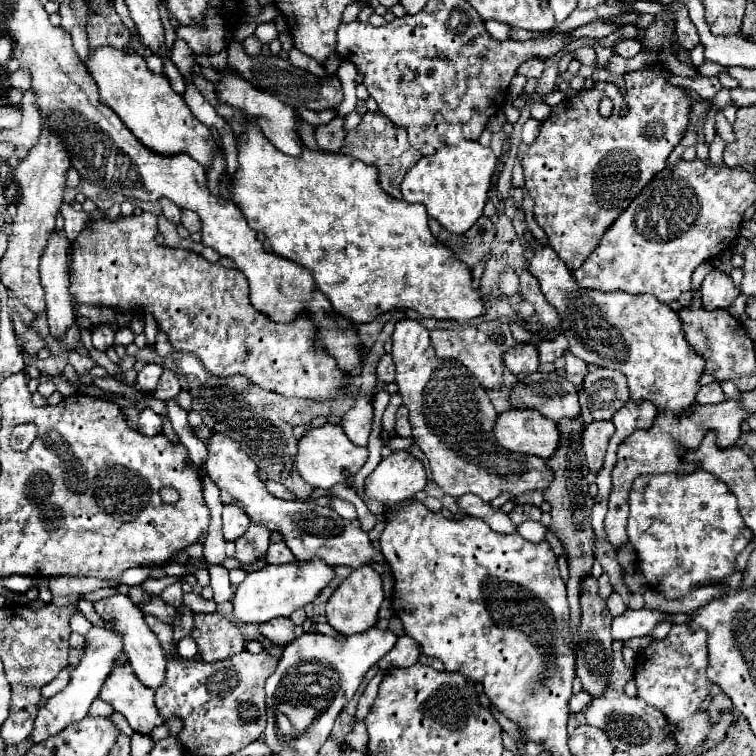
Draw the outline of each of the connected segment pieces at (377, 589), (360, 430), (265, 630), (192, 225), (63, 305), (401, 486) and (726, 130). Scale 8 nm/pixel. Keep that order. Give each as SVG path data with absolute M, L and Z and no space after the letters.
M363 565L359 569L353 569L353 573L333 591L333 595L327 601L327 623L341 631L343 635L353 635L371 629L377 623L377 611L383 601L383 587L381 587L381 575L371 569L369 565Z
M363 395L357 397L355 407L343 415L343 431L355 445L367 445L373 421L373 407L371 401Z
M279 617L279 619L271 619L267 623L259 625L261 635L279 643L279 645L287 645L295 639L293 635L293 623L287 617Z
M181 211L181 223L183 223L183 227L187 229L187 231L199 231L201 229L201 225L199 225L199 217L193 213L193 211Z
M53 231L41 255L41 283L47 299L47 323L57 341L63 341L75 315L69 295L69 269L67 269L69 239L65 231Z
M393 451L381 459L377 469L365 479L365 495L391 507L413 497L427 483L423 463L409 451Z
M717 113L715 129L717 129L717 133L721 135L721 139L725 141L725 145L731 145L731 143L735 141L735 133L733 133L733 127L727 123L727 119L725 119L725 117L721 117L721 123L719 123L719 113Z

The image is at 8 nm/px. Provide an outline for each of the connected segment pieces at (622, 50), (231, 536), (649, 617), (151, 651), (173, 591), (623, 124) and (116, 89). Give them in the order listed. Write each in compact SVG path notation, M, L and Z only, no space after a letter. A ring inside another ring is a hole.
M625 39L619 43L615 53L621 57L635 57L639 51L641 51L641 43L637 39Z
M233 503L223 507L223 535L227 541L235 541L237 537L241 537L247 525L247 513L241 511L241 507L233 507Z
M627 609L623 615L613 617L611 637L613 641L643 637L643 635L649 635L659 621L669 621L669 615L659 611L649 611L649 609L639 609L639 611Z
M121 593L93 601L93 607L105 619L105 623L113 625L115 633L119 633L119 637L123 639L125 653L127 653L129 663L131 663L135 675L139 677L139 681L151 689L157 689L163 683L163 675L165 675L165 653L159 645L159 639L155 639L155 633L145 623L143 611L127 595L121 595Z
M179 583L169 585L169 587L161 593L161 599L163 599L167 605L179 607L179 605L183 603L183 591L181 591L181 585L179 585Z
M657 61L643 69L625 73L625 87L597 81L591 89L565 97L551 109L549 119L543 121L535 143L529 145L527 155L521 161L525 171L525 189L535 201L535 219L545 231L549 245L571 271L583 265L589 253L597 247L605 229L619 217L619 213L647 185L647 181L663 171L667 157L679 145L689 127L693 99L685 87L671 85L667 77L671 77L671 71L663 61ZM603 97L613 101L613 113L609 119L599 115L599 103ZM625 105L627 113L621 115Z
M117 47L89 49L89 57L83 65L99 87L101 103L111 107L145 147L161 155L191 155L209 171L209 189L217 195L217 181L225 173L225 159L219 153L209 127L191 113L185 99L171 89L165 75L151 73L141 55L133 55L129 49L119 51Z

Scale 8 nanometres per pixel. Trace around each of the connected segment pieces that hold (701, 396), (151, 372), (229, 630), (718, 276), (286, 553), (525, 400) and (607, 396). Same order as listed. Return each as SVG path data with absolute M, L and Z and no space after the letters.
M709 383L705 387L699 389L695 401L699 405L709 405L709 403L721 403L725 397L723 397L723 391L721 391L721 385L719 383Z
M149 363L149 365L145 365L145 367L137 373L137 385L139 385L141 389L145 389L149 395L153 395L161 373L163 373L163 367Z
M195 613L195 627L191 631L203 661L229 659L245 649L241 631L227 617L219 613Z
M713 269L701 285L701 299L705 309L727 309L739 295L741 291L735 287L733 279L719 269Z
M273 543L267 549L267 563L275 563L275 565L285 565L285 563L293 563L295 557L291 553L291 549L285 543Z
M535 371L517 381L509 391L509 403L517 409L535 409L551 421L579 415L577 387L557 373Z
M613 369L589 371L583 381L583 391L587 395L587 407L597 421L609 421L629 399L625 375Z

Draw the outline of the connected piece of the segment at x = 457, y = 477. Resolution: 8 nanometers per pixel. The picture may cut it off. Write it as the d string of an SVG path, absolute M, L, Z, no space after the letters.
M401 319L395 323L393 331L393 349L391 349L395 369L397 369L397 385L399 393L403 397L403 405L409 409L409 421L413 427L413 439L421 447L421 451L427 455L433 481L451 497L459 497L465 493L473 493L485 503L493 501L495 497L503 493L511 493L515 497L527 493L527 491L545 491L551 485L551 469L543 459L527 457L519 453L511 453L495 441L493 435L493 423L497 417L497 411L487 397L487 391L481 387L481 383L463 367L457 359L439 359L429 343L429 331L423 323Z

